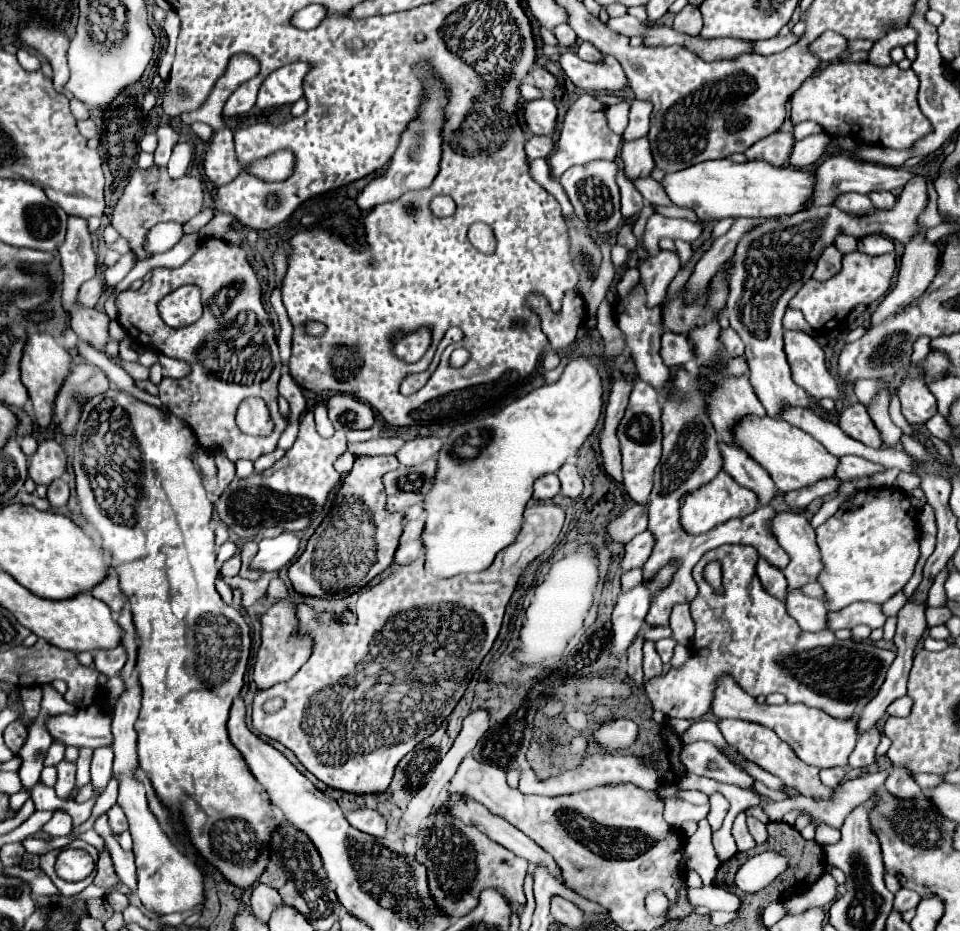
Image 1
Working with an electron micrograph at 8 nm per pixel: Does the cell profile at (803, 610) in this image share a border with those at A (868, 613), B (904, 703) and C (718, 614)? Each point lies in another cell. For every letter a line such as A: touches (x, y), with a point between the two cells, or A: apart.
A: touches (826, 620)
B: apart
C: touches (798, 623)

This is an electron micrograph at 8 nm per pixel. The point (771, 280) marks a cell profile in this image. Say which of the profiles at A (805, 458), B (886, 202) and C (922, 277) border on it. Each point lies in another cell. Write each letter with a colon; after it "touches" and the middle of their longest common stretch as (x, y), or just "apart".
A: touches (772, 417)
B: touches (887, 210)
C: touches (913, 237)

